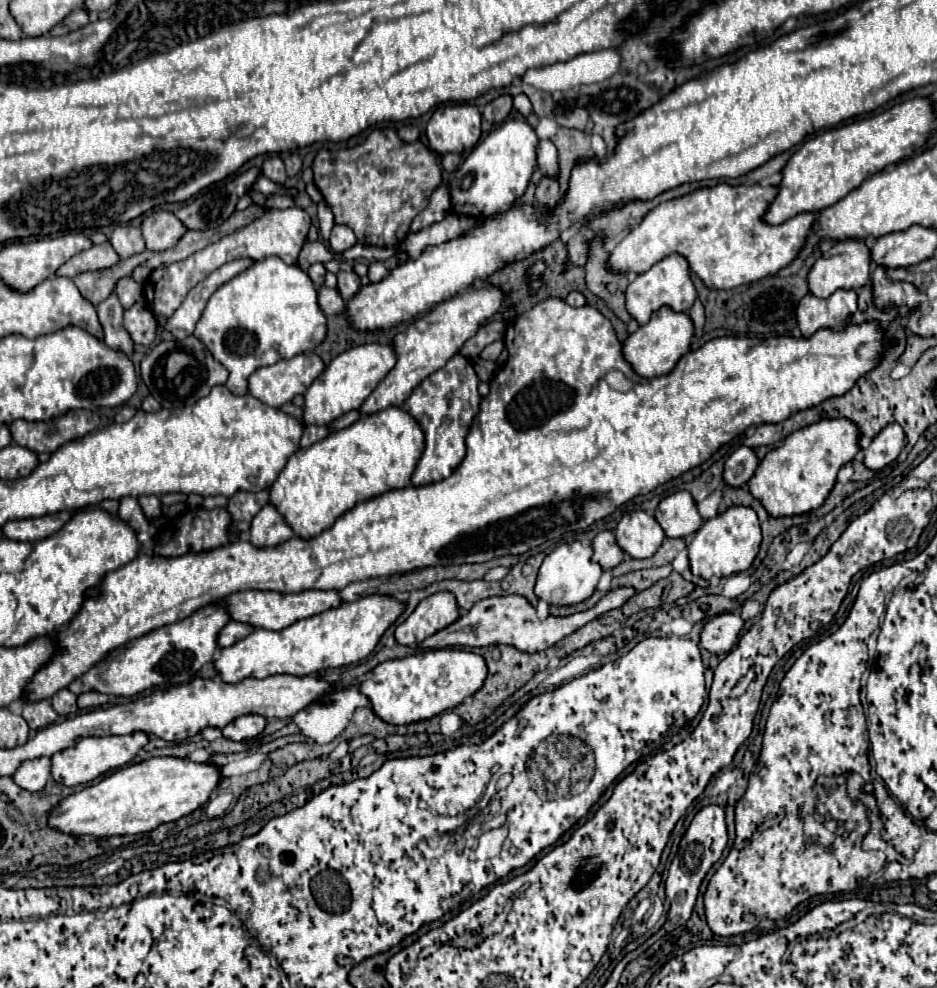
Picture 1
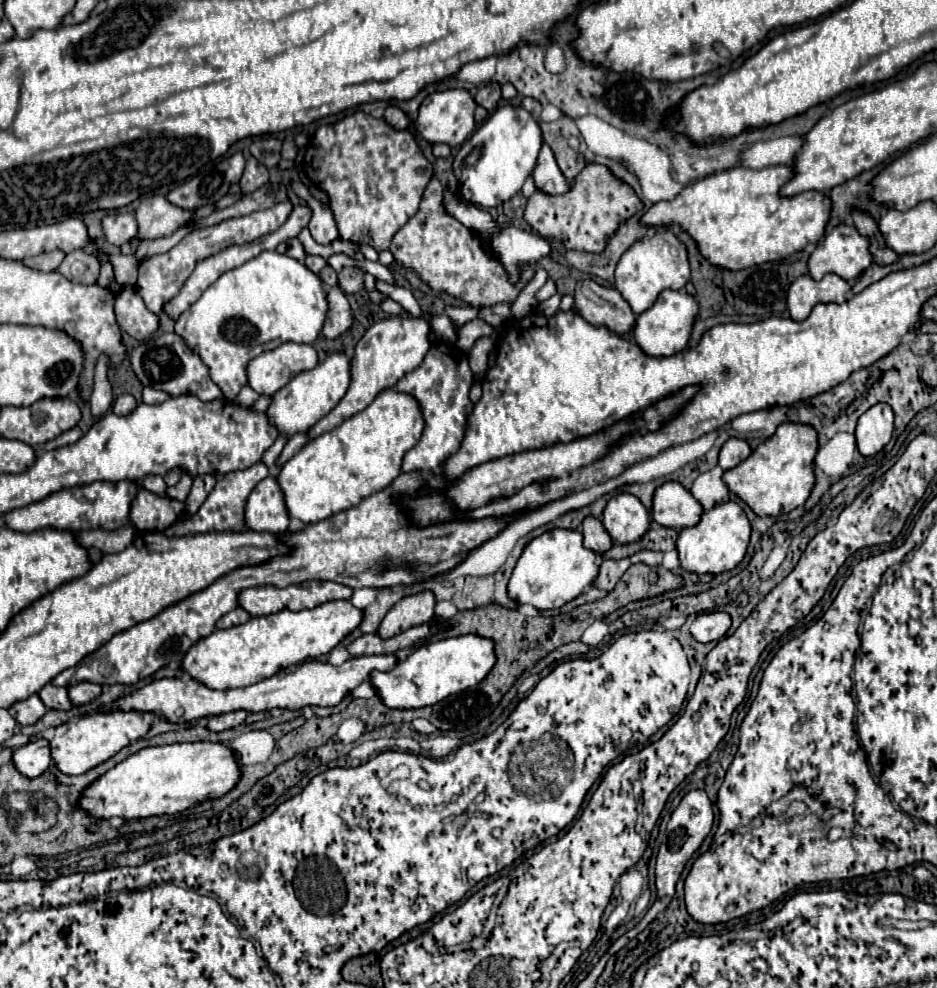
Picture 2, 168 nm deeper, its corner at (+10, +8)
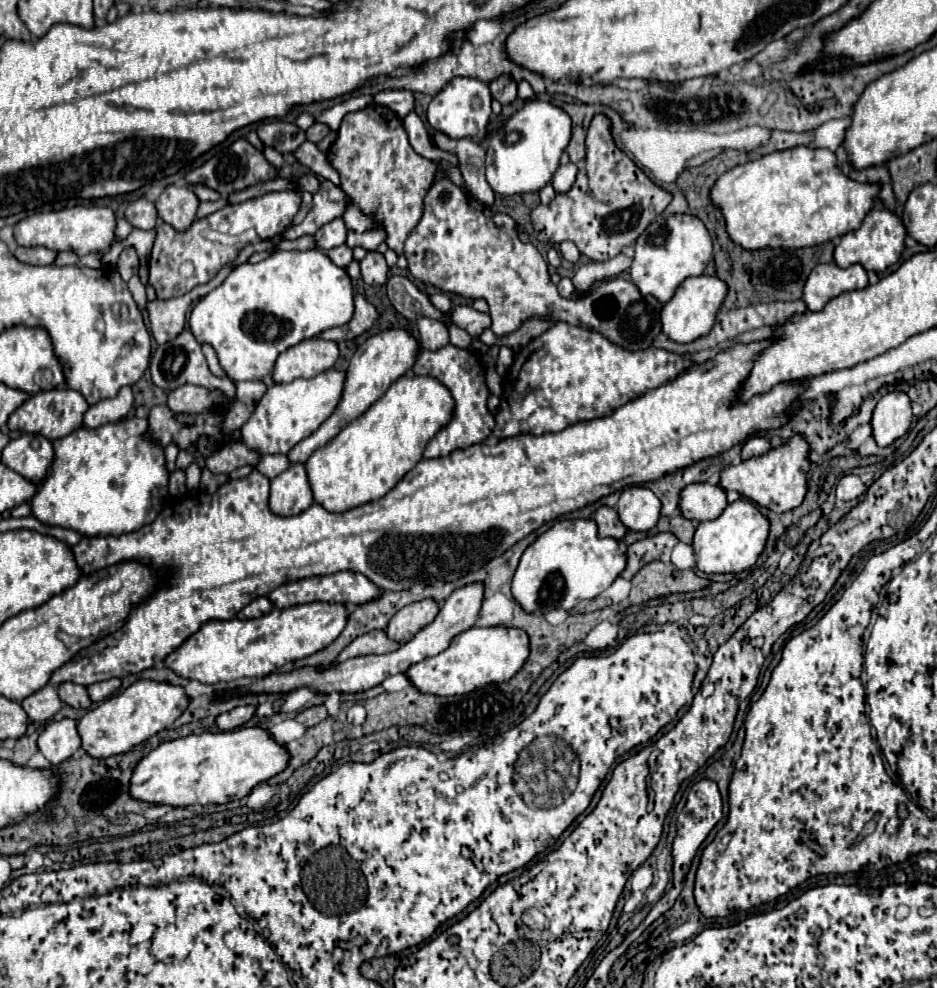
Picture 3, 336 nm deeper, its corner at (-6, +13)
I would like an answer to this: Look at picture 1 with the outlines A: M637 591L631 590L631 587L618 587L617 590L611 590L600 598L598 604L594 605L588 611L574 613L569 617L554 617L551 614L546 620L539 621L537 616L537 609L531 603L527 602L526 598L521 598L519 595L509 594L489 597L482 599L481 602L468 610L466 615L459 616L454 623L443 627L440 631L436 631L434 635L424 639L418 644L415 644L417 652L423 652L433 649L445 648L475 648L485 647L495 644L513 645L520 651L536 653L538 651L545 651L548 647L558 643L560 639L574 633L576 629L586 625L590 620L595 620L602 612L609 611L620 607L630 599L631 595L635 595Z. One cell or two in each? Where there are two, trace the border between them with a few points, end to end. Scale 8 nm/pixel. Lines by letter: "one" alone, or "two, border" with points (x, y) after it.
A: one

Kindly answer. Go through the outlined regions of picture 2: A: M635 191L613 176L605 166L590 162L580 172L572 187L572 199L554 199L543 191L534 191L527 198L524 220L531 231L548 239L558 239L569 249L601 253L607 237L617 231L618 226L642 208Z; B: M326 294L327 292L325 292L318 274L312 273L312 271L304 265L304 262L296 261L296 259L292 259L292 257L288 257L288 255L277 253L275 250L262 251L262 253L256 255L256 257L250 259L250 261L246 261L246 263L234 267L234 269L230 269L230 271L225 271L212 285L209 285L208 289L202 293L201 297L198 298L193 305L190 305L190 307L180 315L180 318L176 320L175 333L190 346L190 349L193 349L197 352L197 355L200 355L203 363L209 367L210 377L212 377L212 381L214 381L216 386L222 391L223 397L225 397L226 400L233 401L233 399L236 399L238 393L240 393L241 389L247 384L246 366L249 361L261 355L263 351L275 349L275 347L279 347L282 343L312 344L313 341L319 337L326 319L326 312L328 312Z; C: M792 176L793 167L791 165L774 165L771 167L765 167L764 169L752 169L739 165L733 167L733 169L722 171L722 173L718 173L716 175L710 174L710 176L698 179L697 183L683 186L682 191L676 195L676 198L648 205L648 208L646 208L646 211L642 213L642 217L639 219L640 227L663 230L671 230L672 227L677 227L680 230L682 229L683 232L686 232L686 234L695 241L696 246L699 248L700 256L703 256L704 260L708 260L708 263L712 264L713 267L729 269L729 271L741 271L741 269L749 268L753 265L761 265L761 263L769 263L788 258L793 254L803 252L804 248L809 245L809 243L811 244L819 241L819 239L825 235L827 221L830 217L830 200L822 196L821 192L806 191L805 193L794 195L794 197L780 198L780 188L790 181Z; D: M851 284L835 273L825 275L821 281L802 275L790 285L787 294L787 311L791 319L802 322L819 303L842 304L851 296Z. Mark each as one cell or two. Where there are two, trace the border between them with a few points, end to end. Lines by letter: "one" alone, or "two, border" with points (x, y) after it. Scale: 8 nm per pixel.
A: one
B: one
C: one
D: one

